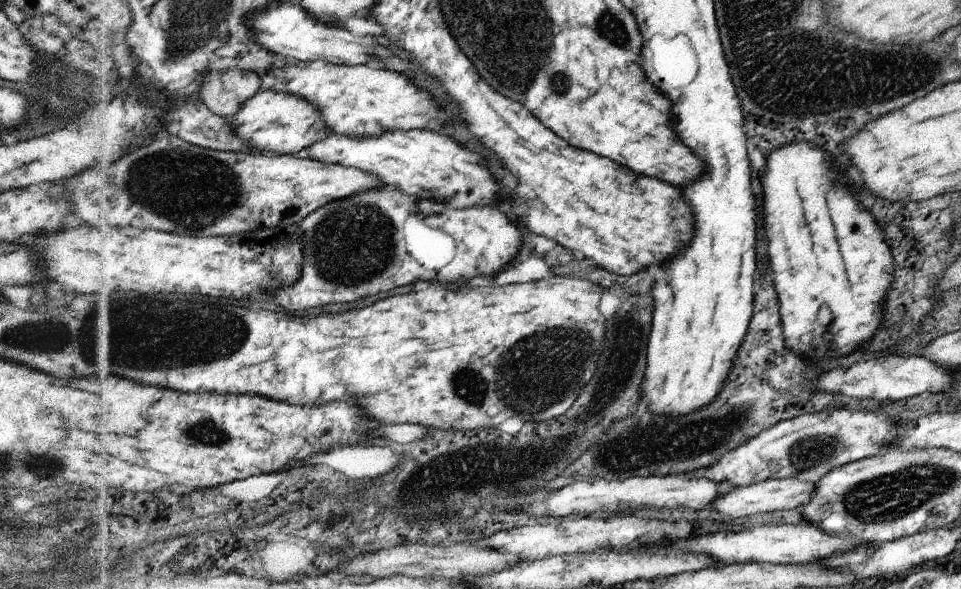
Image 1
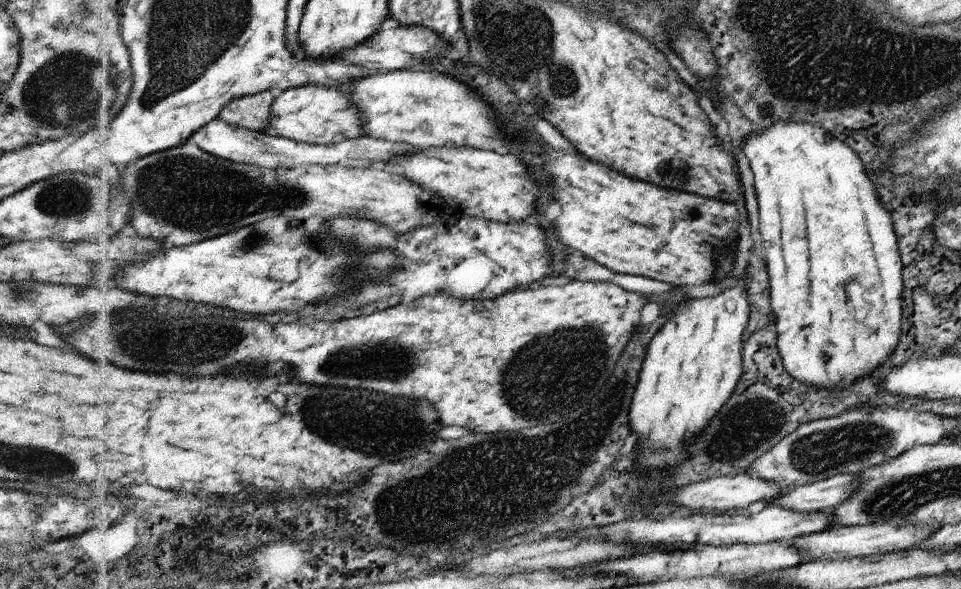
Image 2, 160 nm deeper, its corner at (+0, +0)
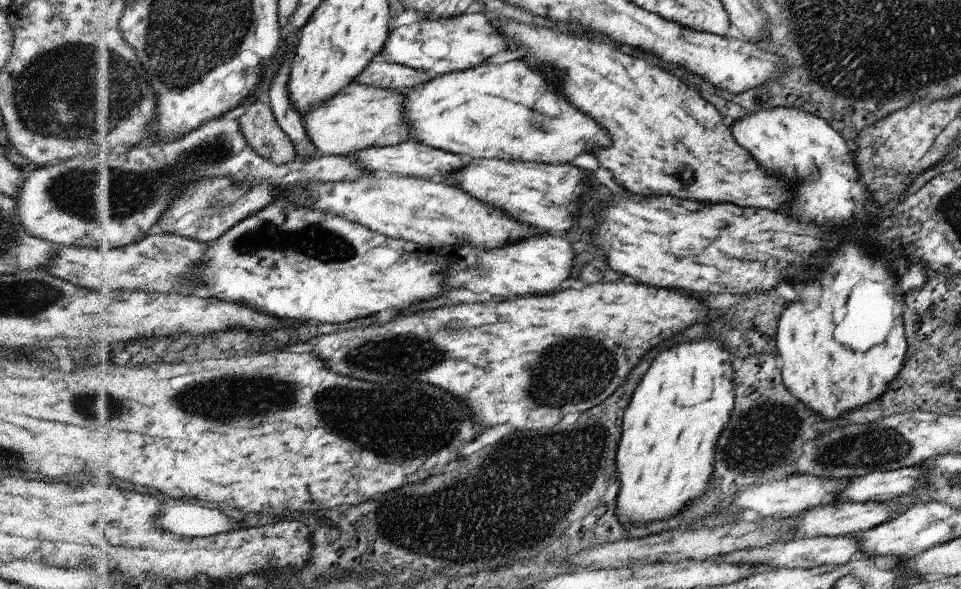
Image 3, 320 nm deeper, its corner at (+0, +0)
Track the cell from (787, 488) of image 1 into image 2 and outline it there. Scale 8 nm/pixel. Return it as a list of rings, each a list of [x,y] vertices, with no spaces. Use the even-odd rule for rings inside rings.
[[[844,473],[820,482],[793,486],[791,492],[781,494],[769,505],[801,513],[835,510],[837,504],[841,504],[857,488],[857,478],[859,476]]]

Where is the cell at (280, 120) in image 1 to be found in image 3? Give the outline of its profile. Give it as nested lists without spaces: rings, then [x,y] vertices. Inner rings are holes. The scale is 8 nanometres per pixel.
[[[350,83],[335,98],[303,114],[305,130],[322,155],[355,154],[371,146],[395,146],[409,139],[409,128],[403,120],[403,96],[398,90],[373,88]]]

